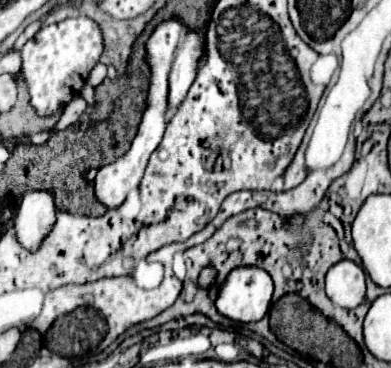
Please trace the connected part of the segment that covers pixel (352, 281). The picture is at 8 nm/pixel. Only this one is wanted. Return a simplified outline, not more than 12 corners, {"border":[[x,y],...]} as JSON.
{"border":[[338,261],[326,273],[326,295],[344,309],[364,299],[364,269]]}

